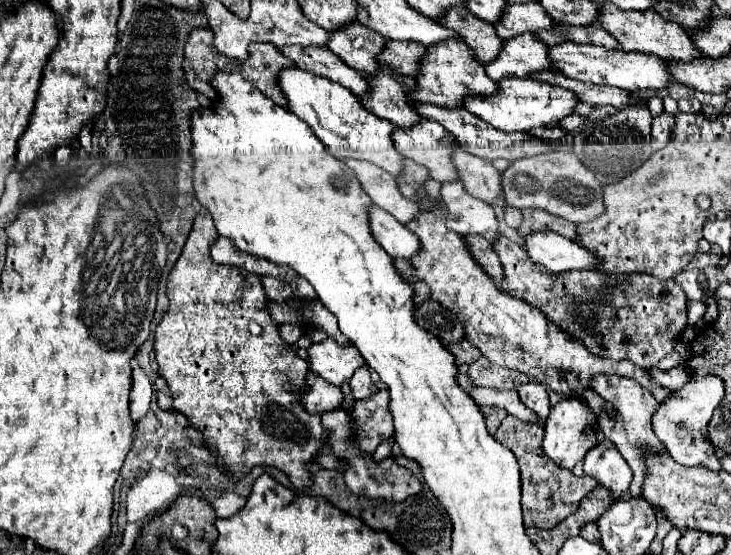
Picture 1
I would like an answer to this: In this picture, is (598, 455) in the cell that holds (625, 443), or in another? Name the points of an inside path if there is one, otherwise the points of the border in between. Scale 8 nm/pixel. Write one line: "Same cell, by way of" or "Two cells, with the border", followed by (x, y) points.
Two cells, with the border (604, 439), (610, 440), (614, 444), (618, 453), (625, 458), (632, 470), (629, 495)

